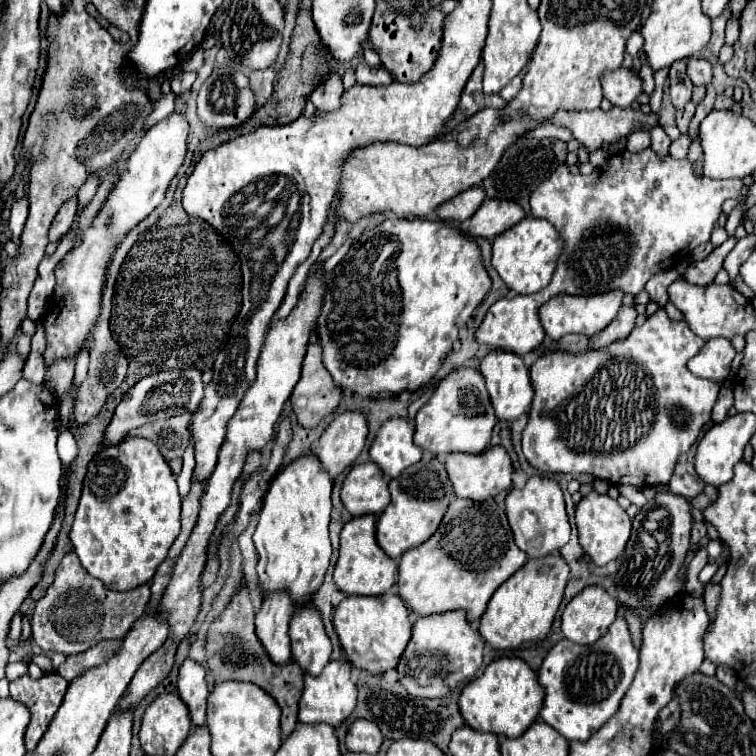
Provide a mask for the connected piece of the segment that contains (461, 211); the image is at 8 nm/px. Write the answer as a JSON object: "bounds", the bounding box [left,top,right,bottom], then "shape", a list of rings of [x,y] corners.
{"bounds":[436,186,486,222],"shape":[[[474,186],[462,194],[458,194],[450,204],[442,204],[436,210],[436,218],[448,222],[448,220],[468,220],[474,216],[482,200],[486,198],[486,192],[480,186]]]}

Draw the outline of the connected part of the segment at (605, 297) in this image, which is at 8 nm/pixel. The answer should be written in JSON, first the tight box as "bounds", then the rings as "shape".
{"bounds":[538,290,622,342],"shape":[[[610,290],[610,294],[596,294],[596,296],[570,296],[570,294],[558,294],[546,302],[546,306],[540,306],[538,316],[542,322],[542,328],[546,336],[550,336],[554,342],[560,340],[566,334],[584,334],[594,336],[602,328],[608,326],[610,320],[616,318],[620,306],[622,306],[622,290]]]}

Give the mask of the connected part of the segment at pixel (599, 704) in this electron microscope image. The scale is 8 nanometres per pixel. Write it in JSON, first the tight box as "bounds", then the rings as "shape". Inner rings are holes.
{"bounds":[538,616,640,740],"shape":[[[622,616],[612,622],[610,630],[594,642],[594,646],[560,640],[546,654],[538,670],[538,682],[546,690],[540,718],[558,730],[566,740],[588,740],[618,710],[622,696],[634,680],[638,664],[640,650],[634,646],[628,624]]]}

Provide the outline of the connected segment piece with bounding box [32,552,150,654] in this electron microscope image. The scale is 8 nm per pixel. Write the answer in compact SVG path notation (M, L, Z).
M68 552L56 570L52 586L46 590L44 598L36 602L32 614L32 638L42 650L78 654L100 640L124 638L132 624L146 612L148 600L150 584L142 584L128 592L114 592L98 578L90 576L74 552Z

